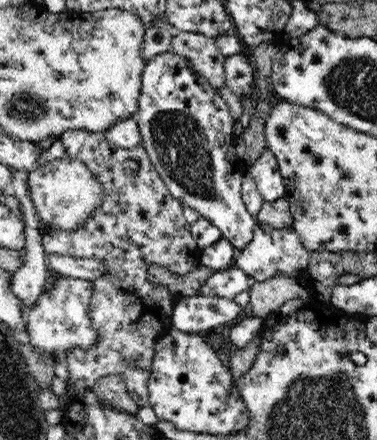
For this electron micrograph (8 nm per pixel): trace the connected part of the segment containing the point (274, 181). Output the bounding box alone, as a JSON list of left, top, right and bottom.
[248,151,286,201]

